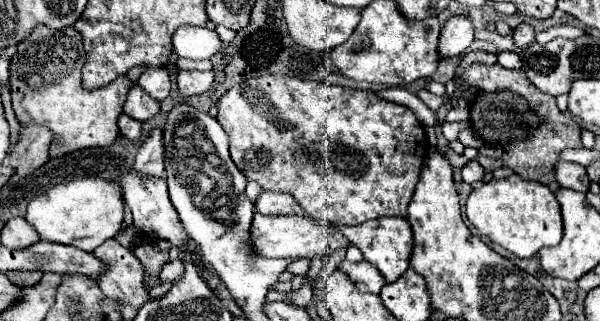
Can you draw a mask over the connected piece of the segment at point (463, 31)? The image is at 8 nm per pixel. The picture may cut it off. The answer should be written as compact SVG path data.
M452 16L442 28L438 42L438 56L442 60L462 56L464 50L472 44L472 40L474 40L472 22L466 16Z

